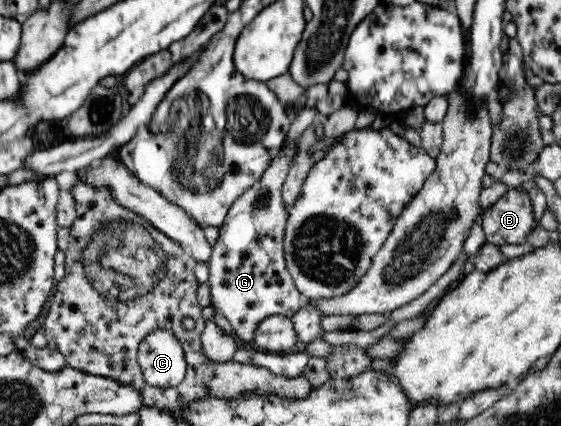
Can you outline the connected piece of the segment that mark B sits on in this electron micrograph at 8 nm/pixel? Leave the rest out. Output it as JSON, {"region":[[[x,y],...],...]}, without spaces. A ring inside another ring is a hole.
{"region":[[[510,188],[498,201],[485,208],[479,218],[479,224],[482,226],[488,242],[498,246],[524,245],[528,241],[530,231],[538,225],[534,218],[534,209],[532,208],[532,199],[528,192],[519,188]]]}

